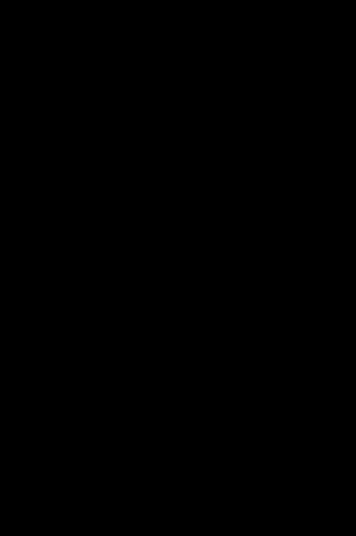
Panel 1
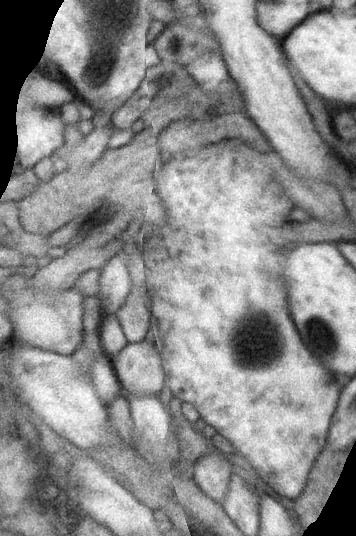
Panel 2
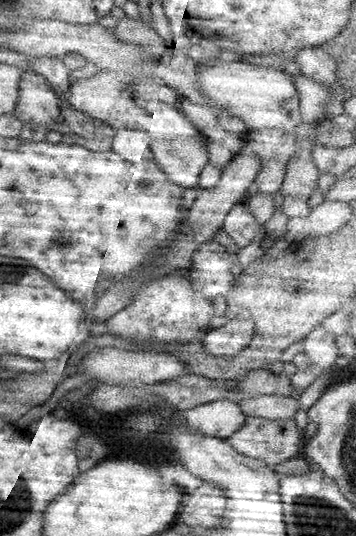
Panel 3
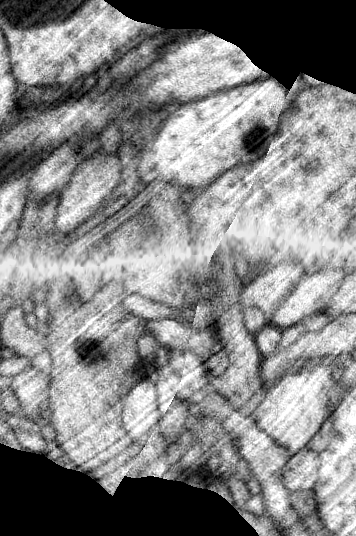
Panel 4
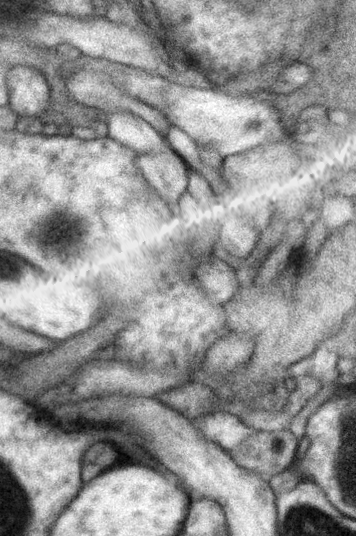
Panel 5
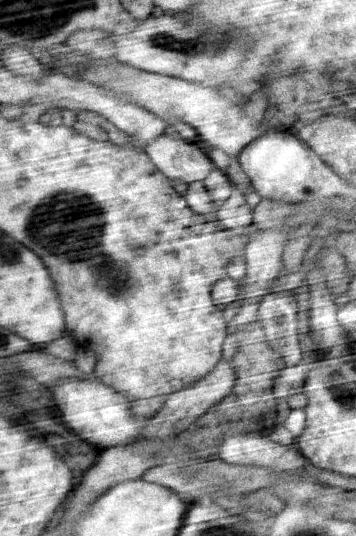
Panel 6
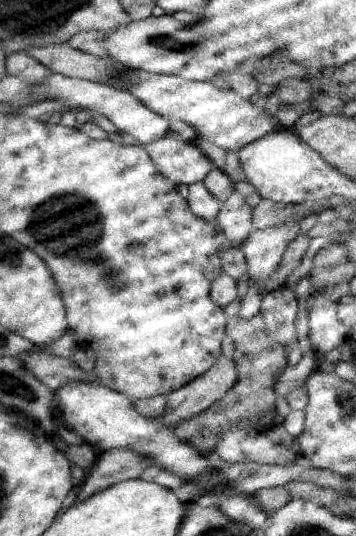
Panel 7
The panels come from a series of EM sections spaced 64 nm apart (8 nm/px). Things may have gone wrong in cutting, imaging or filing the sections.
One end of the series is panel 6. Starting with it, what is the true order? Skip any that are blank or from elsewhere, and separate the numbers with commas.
6, 7, 2, 5, 3, 4

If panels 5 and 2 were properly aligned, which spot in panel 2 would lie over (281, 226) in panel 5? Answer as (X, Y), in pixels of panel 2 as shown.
(83, 260)

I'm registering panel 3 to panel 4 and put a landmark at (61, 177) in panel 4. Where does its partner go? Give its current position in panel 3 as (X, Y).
(147, 390)

